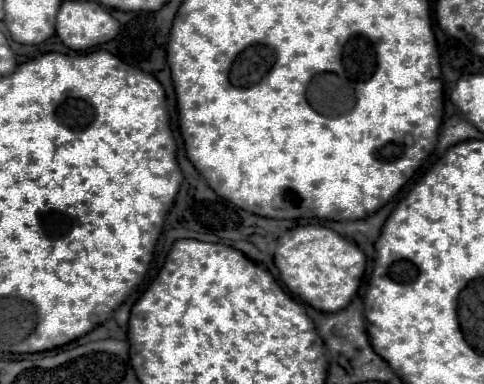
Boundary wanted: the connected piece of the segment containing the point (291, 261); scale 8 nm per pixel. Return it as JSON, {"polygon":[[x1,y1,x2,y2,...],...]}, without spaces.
{"polygon":[[308,224,292,228,278,238,274,264,292,294,320,312,338,312,348,306,360,286,366,256,354,240,344,238,326,226]]}

